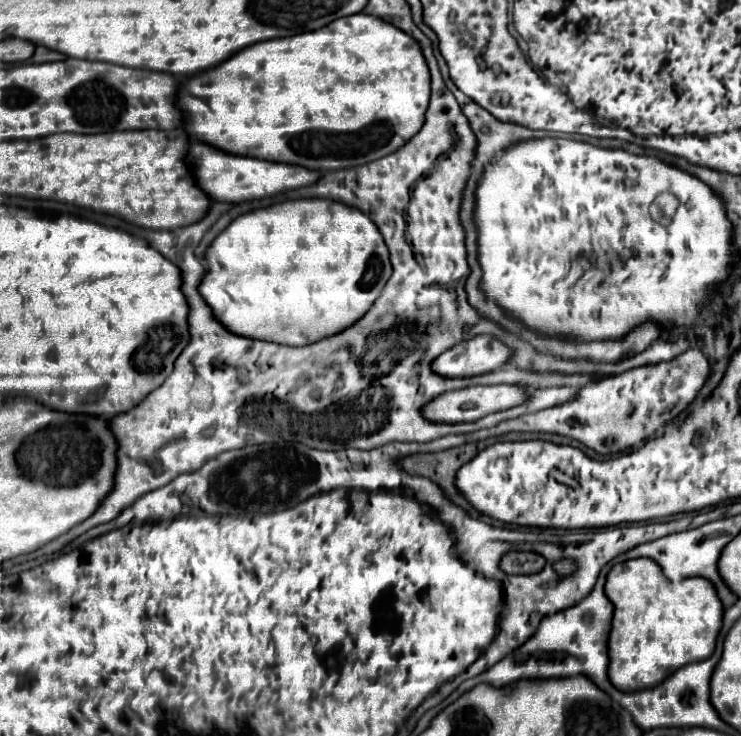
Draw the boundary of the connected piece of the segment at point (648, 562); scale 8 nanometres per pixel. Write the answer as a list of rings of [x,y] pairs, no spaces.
[[[639,557],[613,565],[613,569],[607,575],[605,593],[615,605],[613,625],[609,633],[609,679],[617,689],[635,691],[655,687],[679,667],[703,661],[713,655],[717,635],[723,625],[723,603],[719,603],[719,595],[715,595],[715,587],[711,581],[703,577],[671,581],[665,577],[657,561],[649,557]]]

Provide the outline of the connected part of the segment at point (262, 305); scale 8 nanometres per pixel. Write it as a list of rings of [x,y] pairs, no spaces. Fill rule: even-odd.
[[[317,197],[283,201],[239,215],[211,243],[207,259],[209,273],[199,293],[215,317],[233,333],[283,345],[307,345],[347,329],[375,303],[393,273],[389,249],[373,219],[357,207]]]

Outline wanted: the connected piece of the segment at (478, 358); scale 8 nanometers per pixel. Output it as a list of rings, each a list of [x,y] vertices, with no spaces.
[[[475,335],[475,339],[461,341],[455,347],[451,347],[449,351],[445,351],[443,355],[439,355],[433,361],[433,367],[435,367],[433,371],[439,375],[447,375],[447,377],[473,377],[473,375],[481,375],[481,373],[505,367],[511,357],[513,357],[513,351],[505,343],[501,343],[497,337]]]

